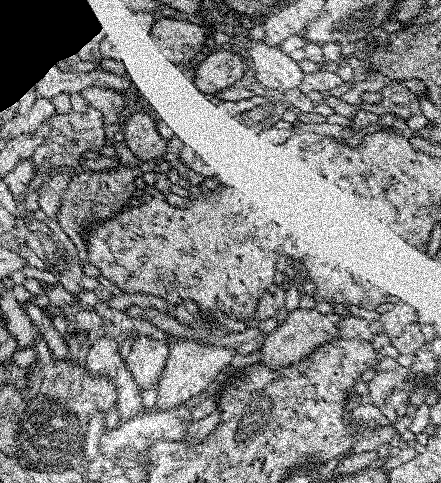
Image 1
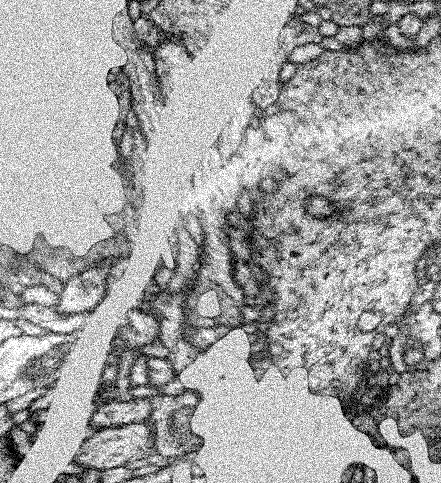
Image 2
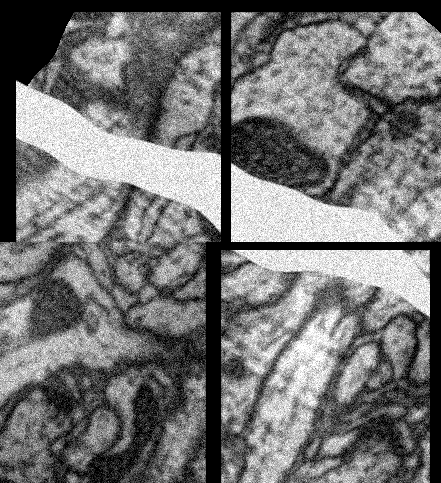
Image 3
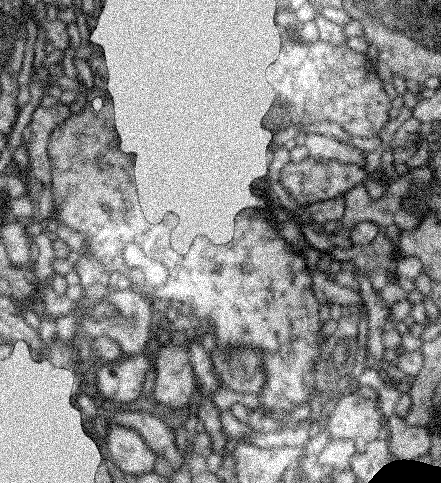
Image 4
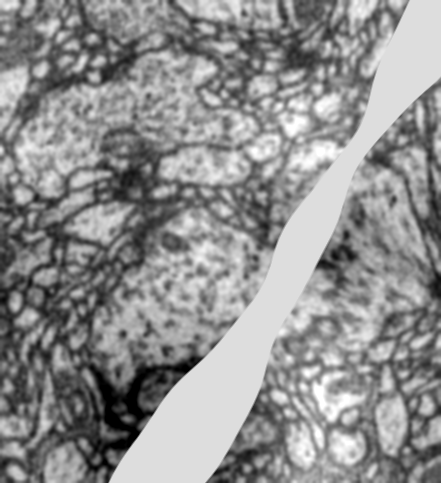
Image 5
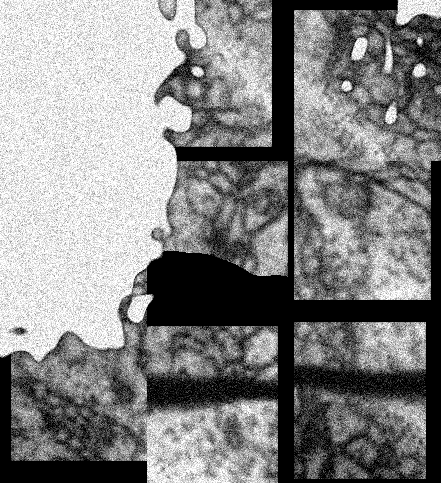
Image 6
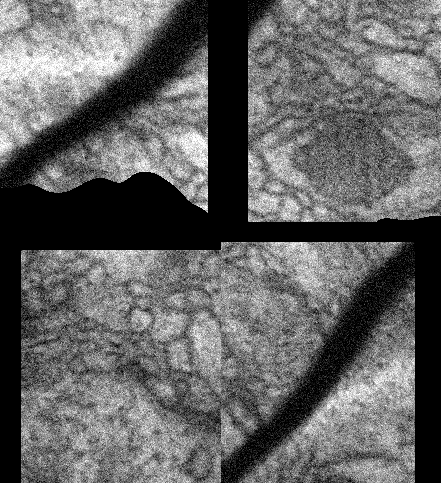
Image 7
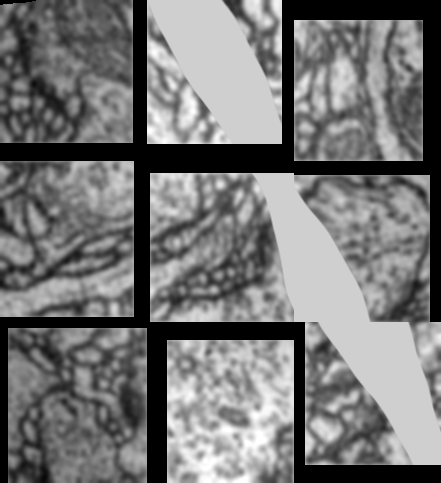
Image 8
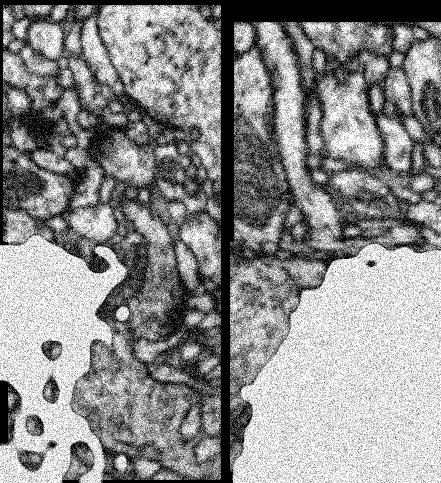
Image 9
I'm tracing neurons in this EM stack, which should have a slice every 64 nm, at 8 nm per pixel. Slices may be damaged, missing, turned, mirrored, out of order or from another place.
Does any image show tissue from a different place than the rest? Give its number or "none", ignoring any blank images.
3

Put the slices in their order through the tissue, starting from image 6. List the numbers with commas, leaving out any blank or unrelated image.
6, 2, 8, 9, 7, 4, 5, 1

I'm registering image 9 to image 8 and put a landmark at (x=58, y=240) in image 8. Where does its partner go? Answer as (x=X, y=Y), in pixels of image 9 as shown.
(x=176, y=449)

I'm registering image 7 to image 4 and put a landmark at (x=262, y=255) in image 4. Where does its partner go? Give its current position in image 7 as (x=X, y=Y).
(x=147, y=424)

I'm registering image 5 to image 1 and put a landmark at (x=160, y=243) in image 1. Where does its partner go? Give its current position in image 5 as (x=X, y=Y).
(x=164, y=322)

